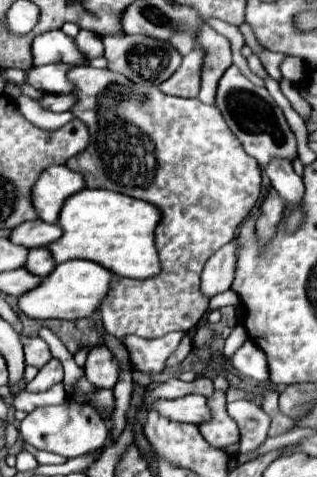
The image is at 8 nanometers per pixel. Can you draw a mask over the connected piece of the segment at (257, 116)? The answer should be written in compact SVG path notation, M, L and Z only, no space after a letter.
M231 65L219 79L215 107L221 111L229 129L237 135L243 149L255 157L261 167L265 167L273 157L285 157L291 161L297 157L297 139L289 129L281 107L273 101L265 87L253 85L235 65Z

